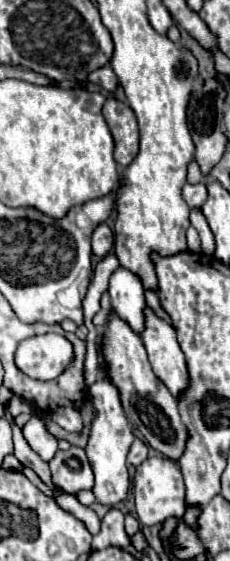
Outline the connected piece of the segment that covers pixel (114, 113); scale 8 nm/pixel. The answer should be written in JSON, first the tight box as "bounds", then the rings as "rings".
{"bounds":[103,96,139,166],"rings":[[[109,96],[103,106],[103,116],[115,140],[115,162],[121,166],[129,166],[129,162],[139,152],[139,134],[133,110],[125,102]]]}

